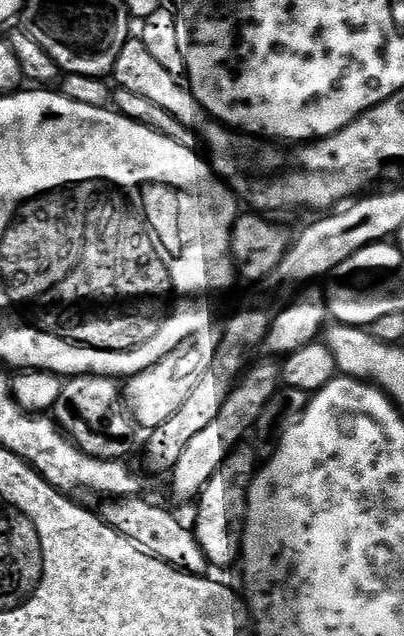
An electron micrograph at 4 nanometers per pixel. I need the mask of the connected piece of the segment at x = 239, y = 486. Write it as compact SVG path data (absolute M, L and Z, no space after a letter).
M236 447L228 454L225 462L209 478L203 492L197 497L199 513L195 516L193 531L197 542L201 542L201 550L205 550L205 558L212 569L227 568L238 561L241 556L241 533L247 522L247 495L251 489L251 480L257 471L255 452L251 448Z

